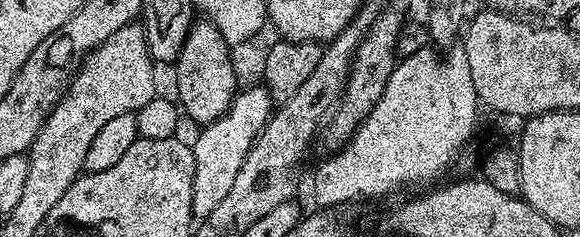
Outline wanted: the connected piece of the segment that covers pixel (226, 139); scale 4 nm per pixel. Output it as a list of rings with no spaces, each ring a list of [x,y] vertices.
[[[257,84],[254,88],[241,89],[223,117],[207,123],[201,129],[203,131],[192,144],[195,160],[192,213],[197,219],[207,218],[218,204],[225,201],[227,193],[234,186],[239,169],[271,114],[271,94],[265,87]]]

